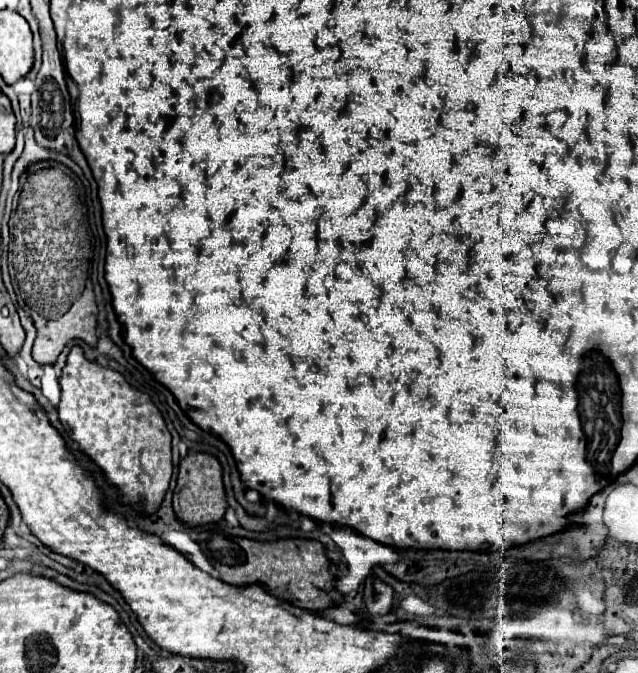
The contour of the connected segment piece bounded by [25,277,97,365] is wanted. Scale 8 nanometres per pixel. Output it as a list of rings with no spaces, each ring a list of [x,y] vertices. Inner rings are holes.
[[[87,277],[87,283],[85,283],[85,289],[83,293],[79,295],[79,299],[75,299],[75,303],[69,307],[67,313],[63,313],[61,317],[57,319],[47,319],[43,315],[39,315],[37,311],[33,311],[31,307],[25,307],[25,313],[31,315],[35,327],[37,327],[37,337],[35,337],[35,343],[33,343],[33,359],[41,365],[45,363],[55,363],[57,355],[63,351],[65,343],[69,339],[83,339],[87,341],[89,345],[95,345],[97,343],[97,335],[95,335],[95,325],[97,325],[97,303],[95,303],[95,293],[93,293],[93,283],[91,279]]]

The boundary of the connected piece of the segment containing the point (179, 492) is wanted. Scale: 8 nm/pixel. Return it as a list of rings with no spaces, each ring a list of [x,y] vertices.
[[[189,453],[179,463],[179,479],[173,497],[175,515],[189,525],[205,525],[215,523],[225,515],[227,495],[223,485],[223,467],[217,457],[209,453]]]

